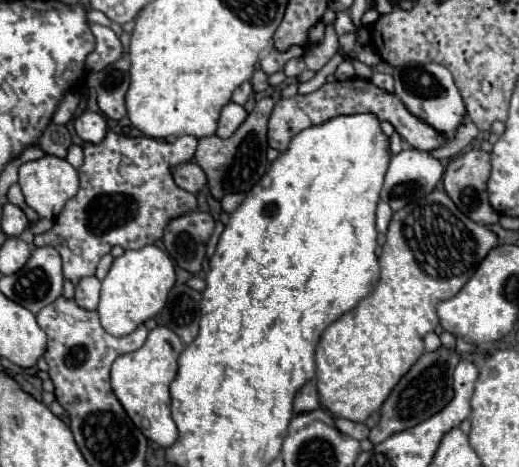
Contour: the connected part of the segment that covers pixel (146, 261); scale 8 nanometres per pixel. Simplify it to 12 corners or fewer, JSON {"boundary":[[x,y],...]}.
{"boundary":[[156,245],[124,251],[102,281],[114,335],[154,319],[176,283]]}

